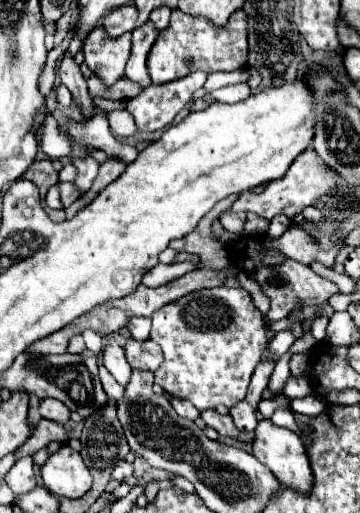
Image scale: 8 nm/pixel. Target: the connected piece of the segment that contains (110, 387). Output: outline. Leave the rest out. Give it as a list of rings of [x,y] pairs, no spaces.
[[[99,366],[99,378],[101,378],[103,390],[107,392],[107,396],[109,396],[111,400],[117,400],[117,398],[123,394],[123,386],[117,384],[117,382],[111,378],[111,374],[109,374],[103,366]]]

